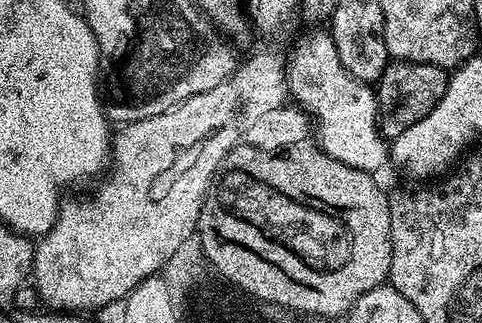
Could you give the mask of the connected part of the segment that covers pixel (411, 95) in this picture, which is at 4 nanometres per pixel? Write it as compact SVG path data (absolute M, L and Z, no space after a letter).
M393 61L382 72L380 81L375 83L376 116L380 135L386 140L402 136L410 124L418 124L422 116L426 116L442 100L442 92L446 92L449 71L443 66L422 64L421 62Z

